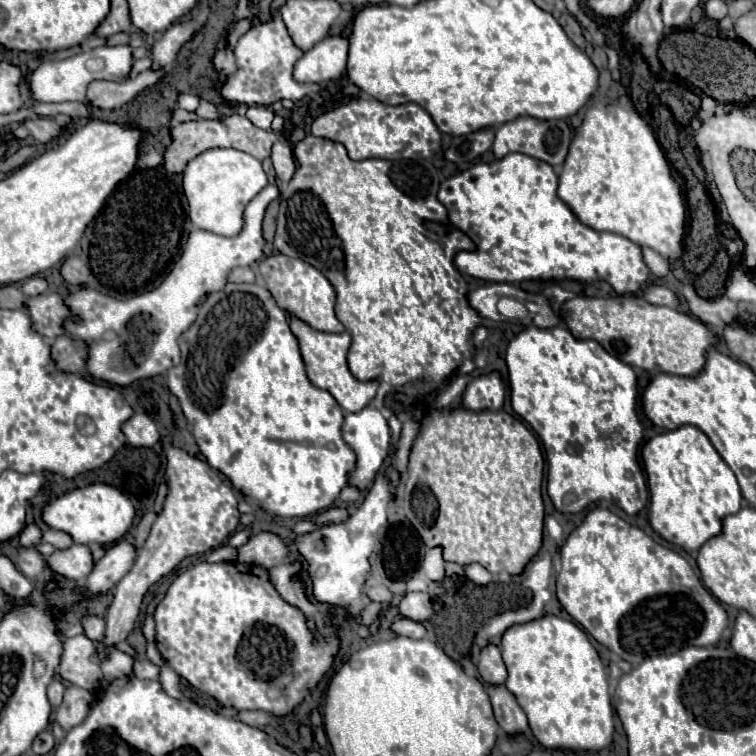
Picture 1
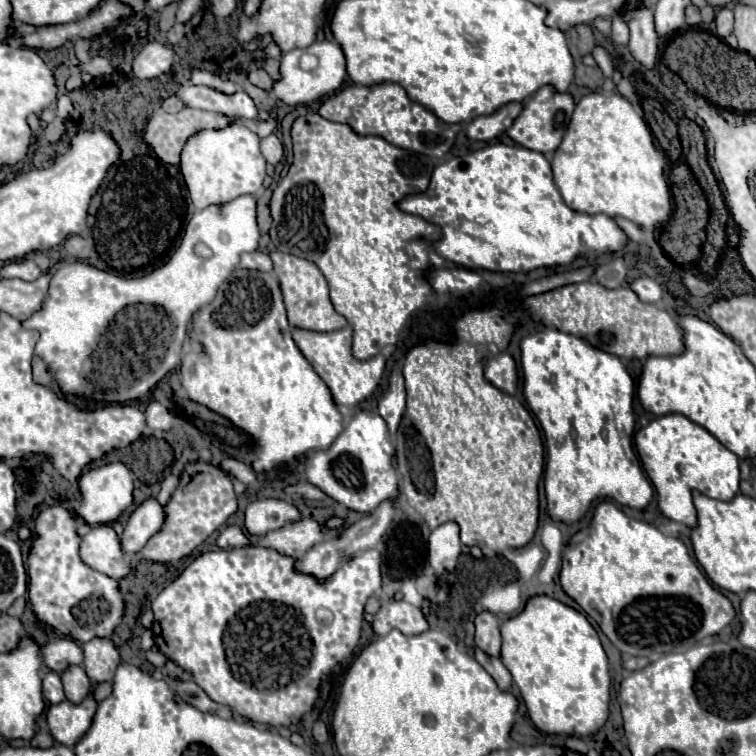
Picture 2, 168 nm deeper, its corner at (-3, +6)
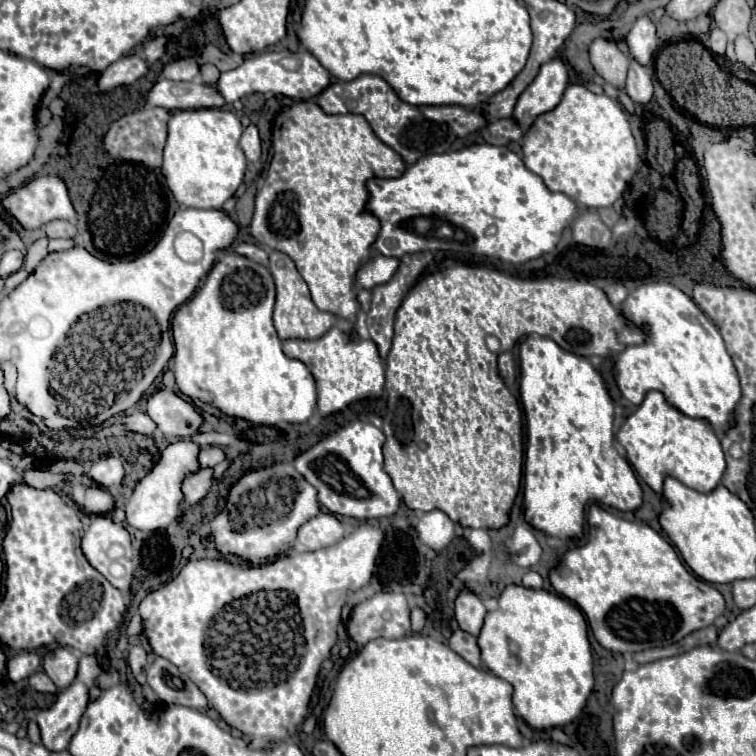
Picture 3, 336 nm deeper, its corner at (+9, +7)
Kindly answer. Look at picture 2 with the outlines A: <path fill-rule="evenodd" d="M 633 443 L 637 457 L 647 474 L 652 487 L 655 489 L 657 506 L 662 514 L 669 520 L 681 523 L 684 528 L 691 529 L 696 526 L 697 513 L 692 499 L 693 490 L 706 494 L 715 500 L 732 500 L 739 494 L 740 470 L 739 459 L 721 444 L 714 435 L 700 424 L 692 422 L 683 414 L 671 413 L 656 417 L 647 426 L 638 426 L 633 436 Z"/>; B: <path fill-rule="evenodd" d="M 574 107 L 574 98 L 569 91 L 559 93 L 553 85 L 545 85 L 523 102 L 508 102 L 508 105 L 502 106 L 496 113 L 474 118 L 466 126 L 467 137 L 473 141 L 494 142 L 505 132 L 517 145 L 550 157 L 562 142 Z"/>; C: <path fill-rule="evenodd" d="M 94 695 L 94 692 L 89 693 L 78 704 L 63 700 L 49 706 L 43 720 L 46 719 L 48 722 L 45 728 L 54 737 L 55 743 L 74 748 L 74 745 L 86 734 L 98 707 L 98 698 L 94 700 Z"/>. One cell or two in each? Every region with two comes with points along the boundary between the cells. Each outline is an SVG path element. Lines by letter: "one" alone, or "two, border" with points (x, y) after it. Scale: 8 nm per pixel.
A: one
B: two, border (525, 101), (520, 113), (513, 120), (507, 132)
C: one

